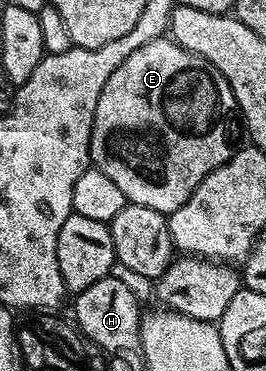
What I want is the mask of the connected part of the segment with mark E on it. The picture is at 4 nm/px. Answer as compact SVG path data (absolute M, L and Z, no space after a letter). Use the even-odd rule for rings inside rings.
M163 38L140 46L140 50L132 50L132 54L128 54L128 58L124 58L124 62L120 62L120 66L116 66L116 74L112 74L108 78L108 82L104 82L104 90L100 90L100 102L96 102L96 118L92 122L90 159L93 167L108 174L108 178L112 178L112 182L116 182L116 186L123 192L127 202L148 206L157 212L169 214L180 206L184 206L184 202L188 202L188 198L196 190L196 186L200 186L203 178L224 162L228 162L228 158L234 156L243 140L244 125L238 111L238 103L232 94L232 86L228 86L224 74L220 74L220 70L216 70L216 66L212 66L212 62L200 58L200 54L192 54L188 50L184 50L172 38Z

